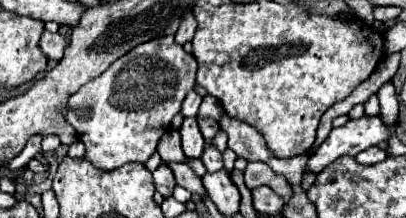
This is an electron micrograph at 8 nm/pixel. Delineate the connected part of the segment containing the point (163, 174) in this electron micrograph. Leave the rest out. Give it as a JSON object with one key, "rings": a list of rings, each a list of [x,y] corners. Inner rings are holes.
{"rings":[[[162,161],[162,163],[156,167],[156,171],[152,173],[152,177],[154,177],[156,191],[162,193],[164,197],[170,197],[172,191],[174,191],[174,185],[176,185],[176,181],[174,181],[174,177],[172,177],[172,169],[168,169],[168,165]]]}

